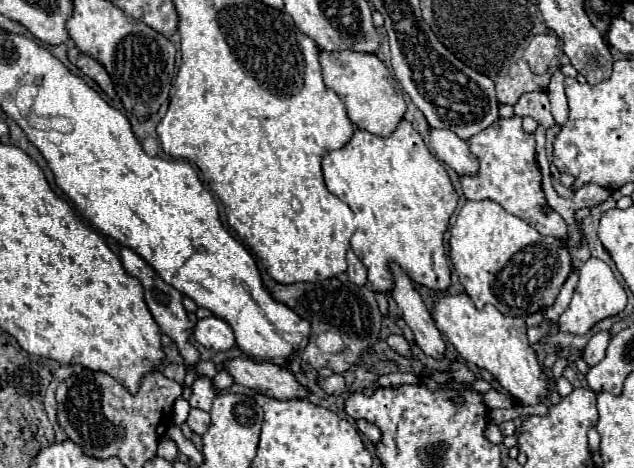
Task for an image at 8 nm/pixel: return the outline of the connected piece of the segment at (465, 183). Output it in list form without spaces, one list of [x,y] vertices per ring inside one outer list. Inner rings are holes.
[[[510,117],[510,119],[498,119],[494,121],[488,129],[480,131],[476,137],[468,141],[472,153],[480,161],[478,177],[462,177],[462,189],[466,199],[472,201],[482,201],[490,199],[500,203],[508,213],[524,219],[530,223],[534,229],[538,229],[542,235],[552,235],[556,239],[566,239],[568,227],[564,219],[554,213],[542,193],[542,183],[540,183],[540,169],[534,159],[536,151],[536,141],[534,135],[526,135],[522,131],[522,119],[520,117]]]

